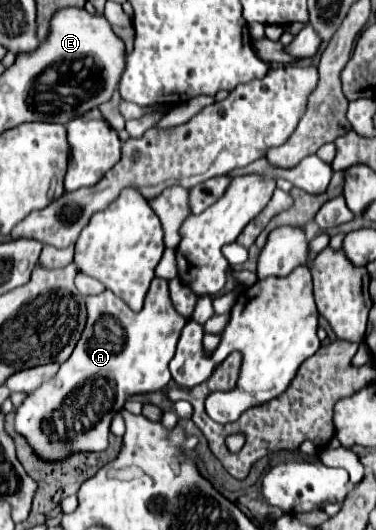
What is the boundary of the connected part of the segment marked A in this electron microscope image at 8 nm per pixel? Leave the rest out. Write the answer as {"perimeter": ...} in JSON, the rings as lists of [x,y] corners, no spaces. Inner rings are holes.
{"perimeter":[[[156,277],[152,281],[140,313],[134,313],[108,289],[100,295],[86,297],[86,309],[88,321],[70,359],[60,365],[52,379],[32,391],[16,413],[16,431],[28,439],[38,455],[46,455],[46,459],[62,459],[62,455],[70,455],[70,451],[104,451],[108,447],[110,421],[124,401],[130,395],[160,391],[172,379],[168,363],[174,357],[186,319],[172,305],[166,279]],[[84,395],[100,395],[98,429],[92,411],[94,403]],[[64,405],[68,405],[68,409],[62,409]]]}

